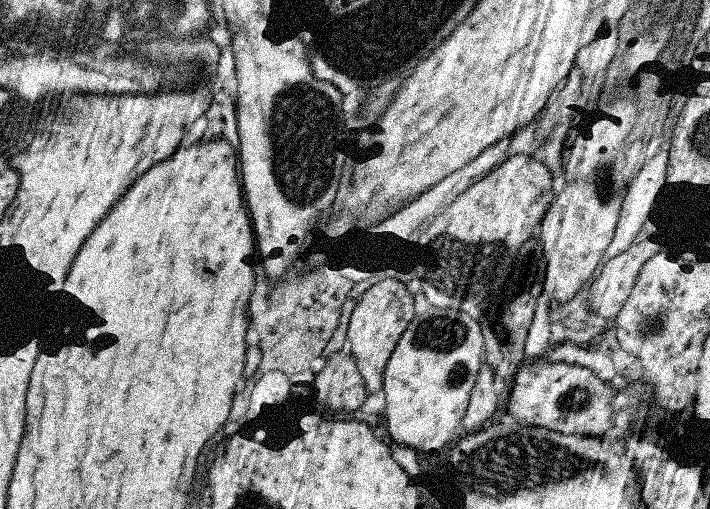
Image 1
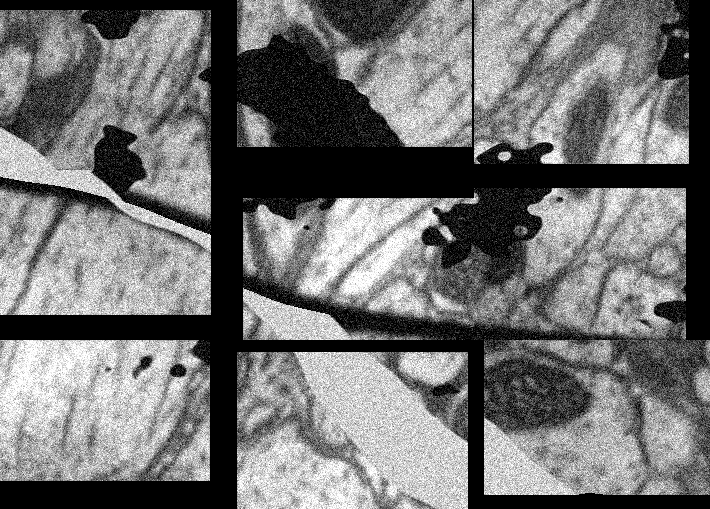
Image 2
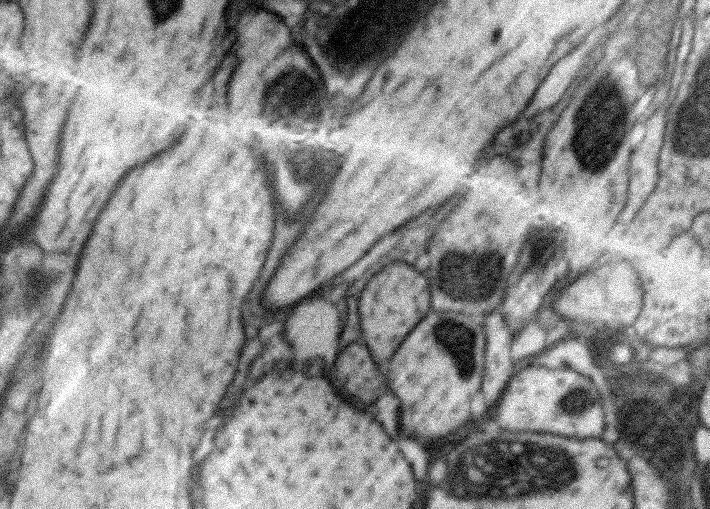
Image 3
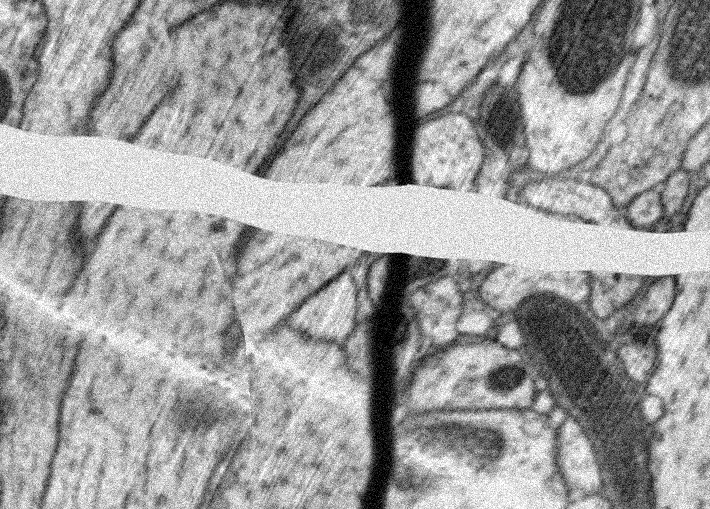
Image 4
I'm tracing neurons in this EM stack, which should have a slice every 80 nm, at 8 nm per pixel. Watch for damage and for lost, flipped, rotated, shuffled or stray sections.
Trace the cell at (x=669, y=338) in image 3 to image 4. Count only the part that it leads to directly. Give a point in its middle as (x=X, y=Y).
(x=613, y=285)

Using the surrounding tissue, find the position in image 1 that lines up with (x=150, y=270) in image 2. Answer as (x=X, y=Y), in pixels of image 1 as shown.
(x=176, y=285)

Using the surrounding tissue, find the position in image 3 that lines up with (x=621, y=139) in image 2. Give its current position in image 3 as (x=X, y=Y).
(x=631, y=163)

